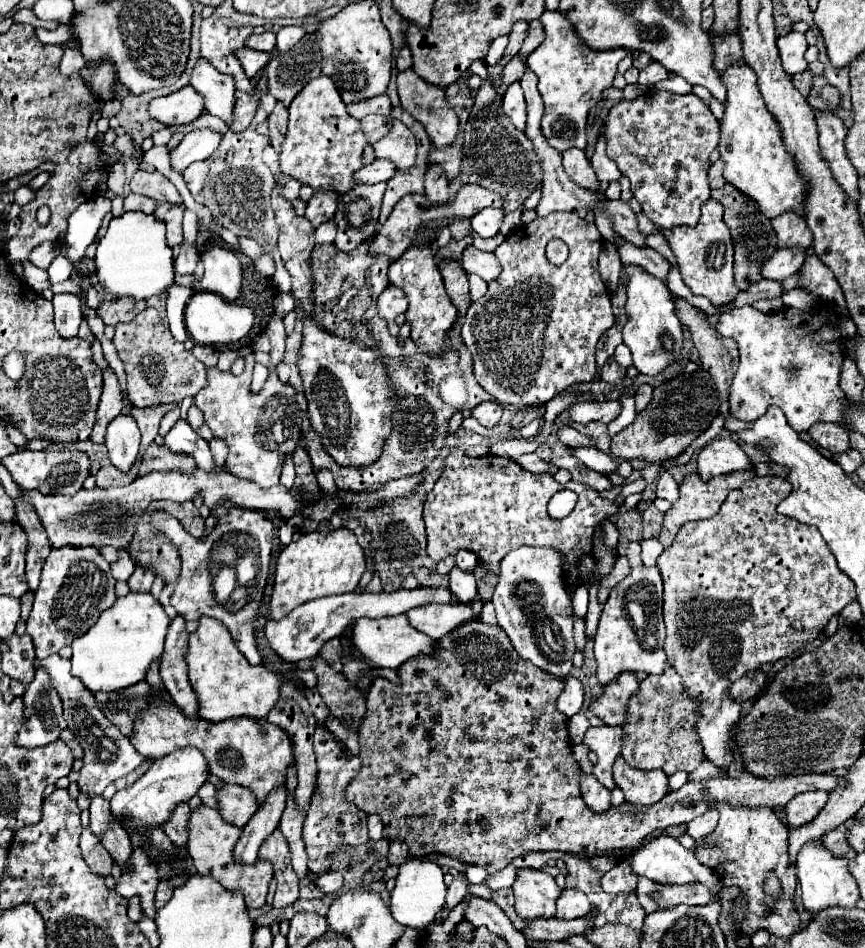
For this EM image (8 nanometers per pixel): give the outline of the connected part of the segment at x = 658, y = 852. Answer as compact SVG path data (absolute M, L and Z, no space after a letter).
M659 835L637 851L623 851L623 859L631 865L633 873L637 873L641 877L647 877L651 881L657 881L657 883L679 883L679 885L683 885L683 883L703 883L705 887L711 889L711 893L715 897L719 897L721 891L723 891L723 883L721 883L719 875L715 875L715 871L711 871L711 867L701 865L695 859L693 851L685 849L677 839L673 839L669 835Z

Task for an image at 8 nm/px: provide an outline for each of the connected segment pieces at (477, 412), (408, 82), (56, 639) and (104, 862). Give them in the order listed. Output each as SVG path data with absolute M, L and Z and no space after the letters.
M495 401L479 403L479 405L471 411L471 415L473 415L483 427L489 427L489 429L499 423L501 413L503 413L503 407L501 407L499 403L495 403Z
M407 69L403 73L397 75L397 91L399 91L399 99L401 99L401 107L411 113L411 117L415 117L425 129L427 135L431 139L433 147L449 147L459 133L459 117L455 115L453 107L447 103L445 99L445 89L429 85L427 81L423 81L419 75L415 75L413 69Z
M63 547L53 549L43 571L41 585L35 591L33 611L27 619L27 633L33 639L37 659L59 653L63 647L71 645L71 639L87 633L99 615L115 603L115 579L111 575L111 565L93 547Z
M89 827L84 828L81 833L81 853L95 875L99 877L111 875L113 861L109 857L109 852L105 851L105 847L101 845L101 837L95 835Z

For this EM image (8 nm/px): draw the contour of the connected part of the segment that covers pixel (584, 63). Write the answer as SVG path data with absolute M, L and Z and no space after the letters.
M545 11L541 15L541 23L545 27L545 41L527 57L529 69L537 75L539 79L539 93L545 103L545 113L541 119L541 131L547 139L547 143L557 149L557 151L567 151L567 149L587 149L587 115L591 107L601 101L601 93L613 85L615 73L617 73L617 63L627 55L625 49L609 49L609 51L597 51L591 49L581 41L581 37L575 33L575 27L571 21L561 13L561 11Z

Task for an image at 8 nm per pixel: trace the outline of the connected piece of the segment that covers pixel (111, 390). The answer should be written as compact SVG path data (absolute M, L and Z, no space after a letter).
M103 371L103 375L105 375L103 395L101 395L101 403L99 403L99 409L97 409L97 421L95 421L93 433L89 437L89 441L93 441L93 443L105 443L107 423L111 423L111 419L115 419L115 415L121 415L119 381L117 381L113 371Z

